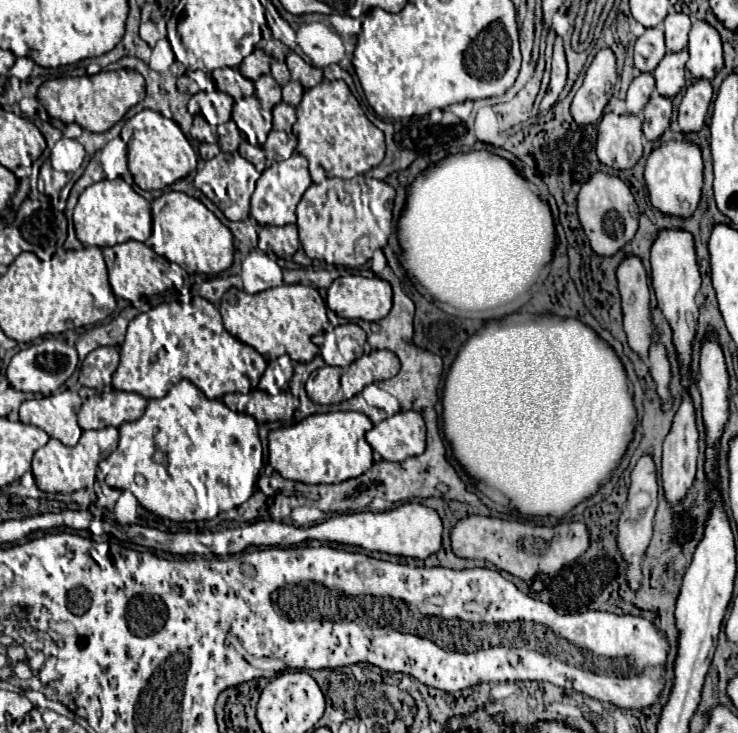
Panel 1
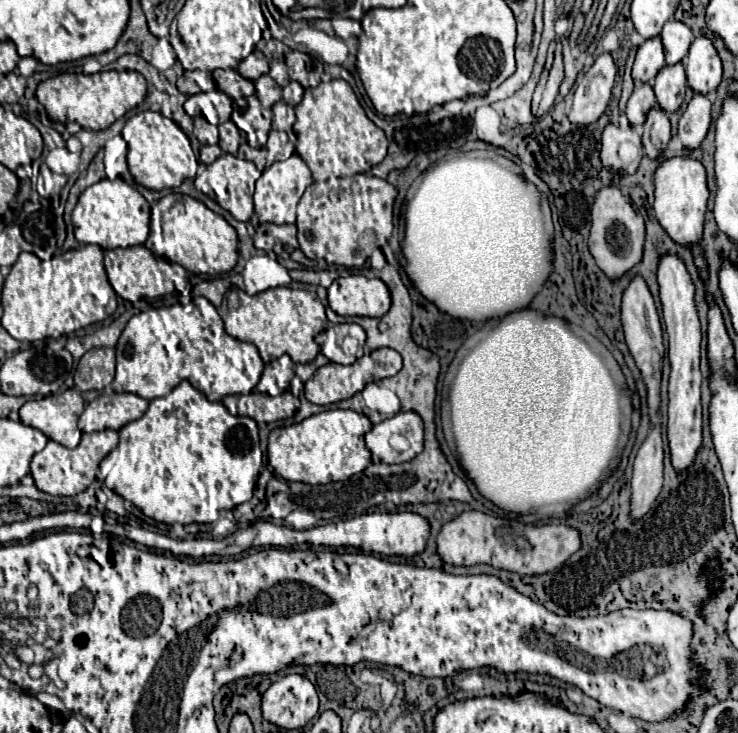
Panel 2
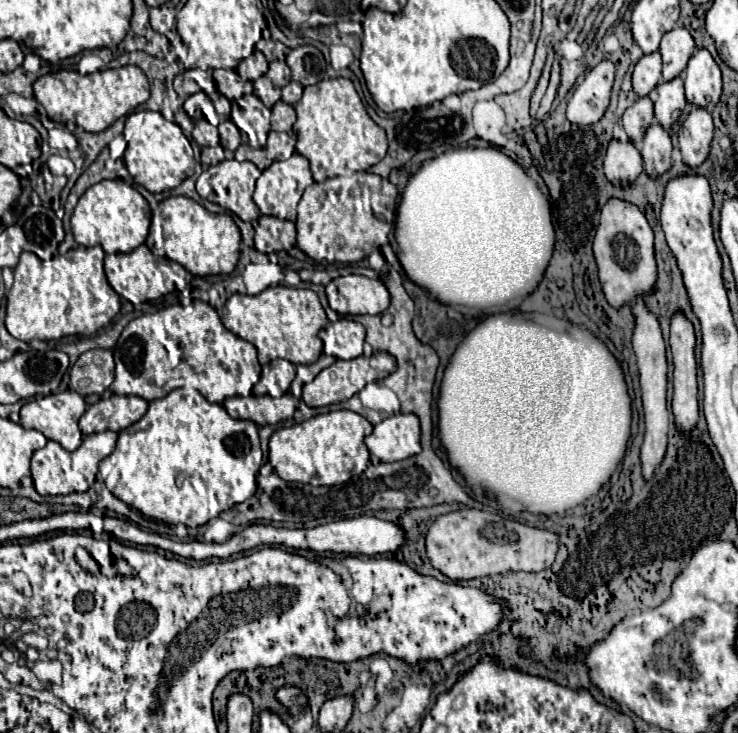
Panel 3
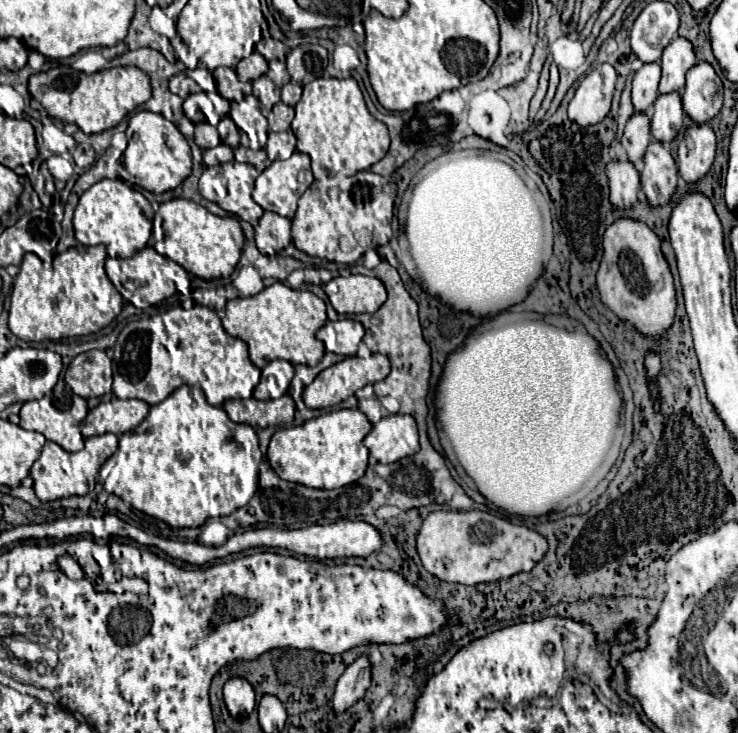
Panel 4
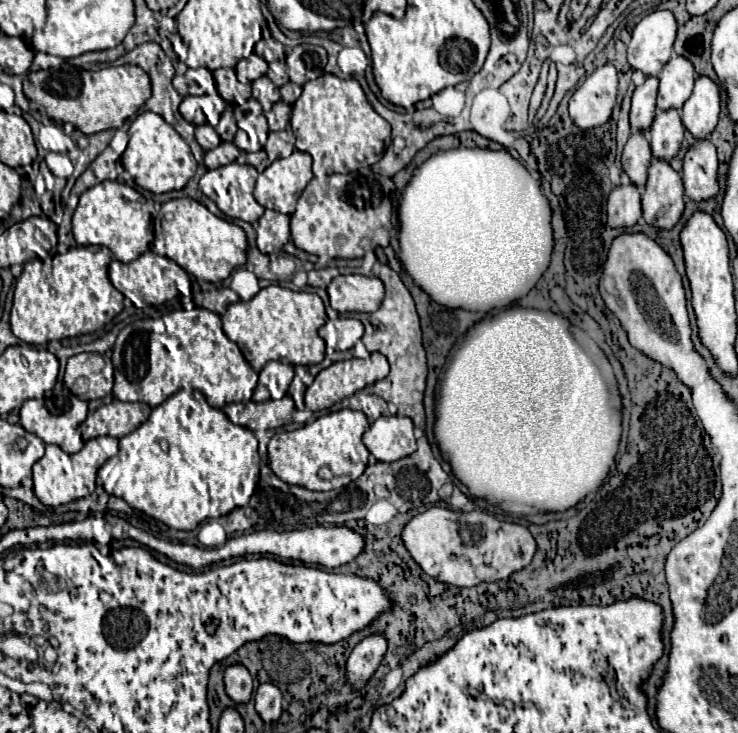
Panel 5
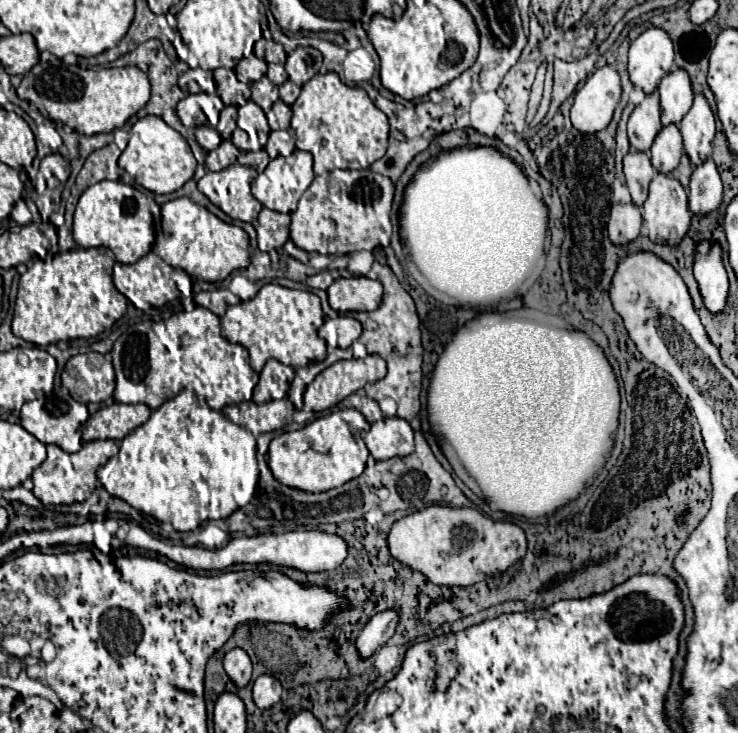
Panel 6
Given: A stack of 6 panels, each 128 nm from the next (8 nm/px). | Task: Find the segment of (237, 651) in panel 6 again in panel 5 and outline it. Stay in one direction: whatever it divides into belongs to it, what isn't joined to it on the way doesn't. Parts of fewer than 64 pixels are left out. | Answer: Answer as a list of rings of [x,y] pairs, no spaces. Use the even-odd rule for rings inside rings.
[[[232,664],[226,668],[224,674],[224,684],[226,684],[226,692],[228,696],[236,702],[248,702],[252,696],[252,676],[248,672],[248,668],[244,668],[242,664]]]

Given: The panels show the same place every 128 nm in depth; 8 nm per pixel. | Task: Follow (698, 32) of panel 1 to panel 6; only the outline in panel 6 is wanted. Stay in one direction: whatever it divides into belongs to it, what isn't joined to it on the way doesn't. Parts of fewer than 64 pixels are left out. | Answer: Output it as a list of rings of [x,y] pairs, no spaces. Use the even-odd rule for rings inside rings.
[[[702,94],[694,96],[690,112],[680,122],[680,134],[684,138],[684,150],[692,166],[700,166],[712,154],[712,140],[716,134],[714,114]]]

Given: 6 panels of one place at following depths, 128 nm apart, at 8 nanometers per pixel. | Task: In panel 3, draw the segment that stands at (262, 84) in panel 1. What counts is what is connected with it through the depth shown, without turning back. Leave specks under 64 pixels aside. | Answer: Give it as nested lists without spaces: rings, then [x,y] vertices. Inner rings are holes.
[[[260,76],[254,82],[254,94],[264,102],[266,108],[272,108],[280,100],[280,88],[276,84],[272,84],[272,80],[268,76]]]

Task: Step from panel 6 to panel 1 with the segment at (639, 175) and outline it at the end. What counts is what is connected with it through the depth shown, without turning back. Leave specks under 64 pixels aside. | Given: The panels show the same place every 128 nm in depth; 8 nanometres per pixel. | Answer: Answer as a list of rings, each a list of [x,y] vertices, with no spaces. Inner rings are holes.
[[[638,74],[628,88],[626,96],[628,114],[640,114],[648,104],[652,92],[654,92],[654,78],[650,74]]]

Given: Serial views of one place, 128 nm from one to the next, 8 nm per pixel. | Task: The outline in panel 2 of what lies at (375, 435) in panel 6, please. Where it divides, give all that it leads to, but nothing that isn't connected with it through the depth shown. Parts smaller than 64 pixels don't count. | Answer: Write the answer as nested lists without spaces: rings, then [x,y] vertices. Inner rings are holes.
[[[398,412],[382,420],[366,434],[368,450],[386,464],[400,464],[416,458],[422,452],[424,428],[416,412]],[[396,440],[404,440],[404,448],[396,448]]]

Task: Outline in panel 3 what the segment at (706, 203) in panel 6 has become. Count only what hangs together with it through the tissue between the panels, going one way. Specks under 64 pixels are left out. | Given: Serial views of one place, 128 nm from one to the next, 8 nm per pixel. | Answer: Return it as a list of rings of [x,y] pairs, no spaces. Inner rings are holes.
[[[694,106],[678,134],[682,162],[690,168],[700,166],[710,154],[712,136],[714,136],[714,126],[712,126],[710,112]]]

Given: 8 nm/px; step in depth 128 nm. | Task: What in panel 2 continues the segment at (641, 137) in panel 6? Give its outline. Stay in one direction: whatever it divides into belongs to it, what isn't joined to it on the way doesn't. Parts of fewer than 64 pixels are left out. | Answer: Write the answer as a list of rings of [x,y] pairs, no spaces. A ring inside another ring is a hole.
[[[650,38],[646,40],[636,54],[634,68],[632,68],[632,78],[636,82],[652,82],[656,74],[664,68],[664,50],[660,38]]]

